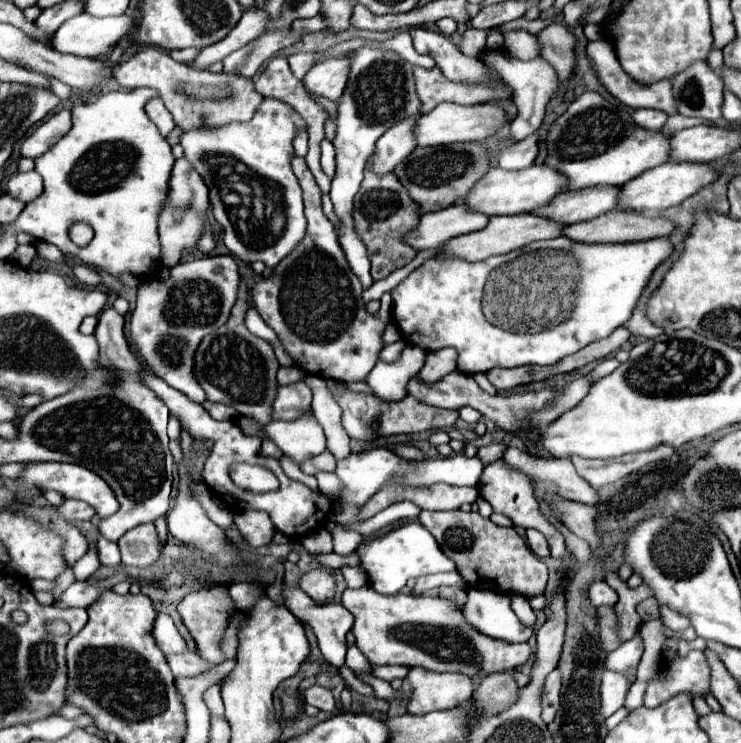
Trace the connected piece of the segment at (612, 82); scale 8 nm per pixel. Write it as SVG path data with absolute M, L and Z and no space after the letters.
M591 41L587 45L587 55L589 59L595 63L595 69L599 73L599 79L601 83L605 85L605 89L617 97L621 103L633 107L633 109L659 109L667 115L675 115L677 109L675 109L675 101L673 101L673 93L671 93L671 81L665 79L665 81L657 81L653 85L643 85L643 83L637 83L633 81L625 71L623 67L619 65L617 57L615 57L615 51L613 47L607 43L607 41Z

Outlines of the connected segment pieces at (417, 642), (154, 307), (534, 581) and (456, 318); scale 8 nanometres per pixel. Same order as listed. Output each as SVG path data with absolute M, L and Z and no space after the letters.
M359 587L359 589L345 589L343 601L341 601L353 615L353 633L357 637L357 647L363 651L363 655L369 659L371 665L405 665L405 667L423 667L427 671L435 673L463 673L475 679L477 675L489 675L497 671L509 671L515 667L521 667L529 655L531 647L529 643L507 643L501 639L485 637L473 625L469 625L463 619L461 605L457 605L451 599L443 597L413 597L413 595L381 595L371 587Z
M231 255L203 256L203 259L183 261L171 267L171 275L167 281L157 281L155 277L149 277L139 283L137 307L131 315L131 341L137 347L137 353L143 359L143 363L173 389L185 393L191 401L197 403L205 401L205 391L197 383L193 373L197 347L205 335L213 333L217 327L227 323L231 307L235 305L237 299L237 285L239 285L239 267Z
M421 511L419 523L431 531L441 551L457 563L459 573L471 587L501 593L541 595L547 585L547 565L531 553L527 543L513 527L499 527L479 513L465 511Z
M557 237L549 241L533 241L523 249L515 249L511 253L489 257L477 263L461 261L457 257L429 259L391 291L393 313L407 343L415 343L425 351L437 351L443 347L457 349L457 369L463 373L485 373L493 367L551 365L571 353L577 353L593 341L605 339L609 333L629 321L653 271L671 253L673 245L667 237L639 243L599 245Z

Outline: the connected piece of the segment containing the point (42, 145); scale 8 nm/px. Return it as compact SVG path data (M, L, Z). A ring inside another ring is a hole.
M63 107L59 113L51 115L45 123L41 123L23 143L23 157L39 157L49 147L53 147L67 131L71 129L71 109Z

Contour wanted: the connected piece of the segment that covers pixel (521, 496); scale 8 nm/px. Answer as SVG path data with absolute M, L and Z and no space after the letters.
M499 459L499 461L495 461L495 463L491 463L491 465L487 465L487 467L483 469L483 475L481 475L481 481L479 481L479 493L481 493L483 499L487 499L487 501L491 503L491 507L493 507L495 513L507 515L517 527L525 527L525 529L533 527L533 529L541 531L541 533L547 537L547 541L549 541L551 557L557 557L557 559L565 557L565 553L567 553L567 549L565 549L565 539L563 539L563 535L559 533L559 529L555 529L555 527L545 519L545 515L541 513L539 503L537 503L537 499L533 497L533 491L531 491L531 485L529 485L529 477L527 477L525 473L521 473L521 471L517 471L517 469L511 469L503 459Z

